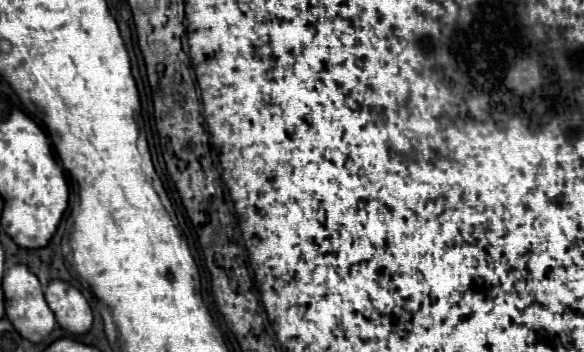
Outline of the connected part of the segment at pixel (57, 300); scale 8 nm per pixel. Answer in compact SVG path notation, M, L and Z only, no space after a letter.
M52 280L46 288L46 302L58 324L70 334L84 334L92 326L92 310L78 288L64 280Z

